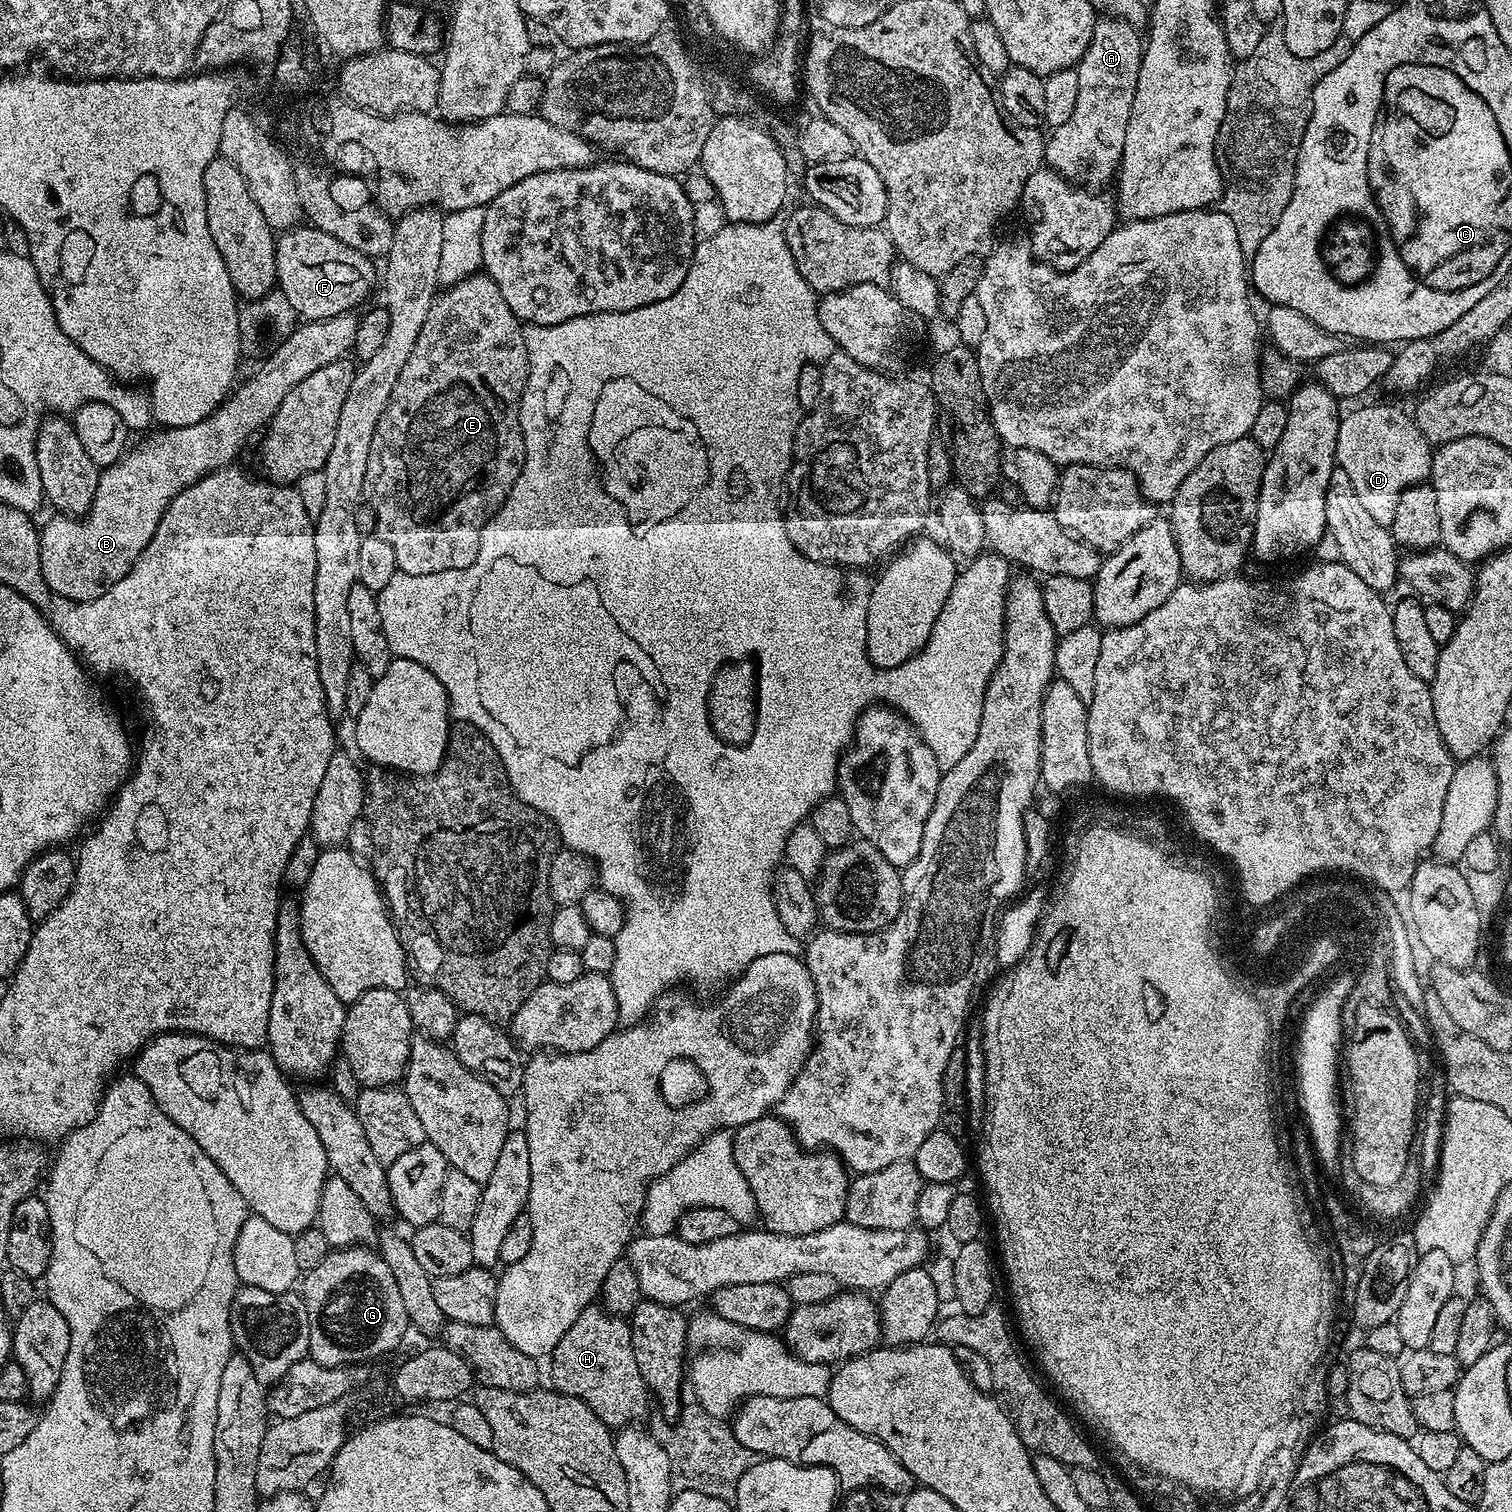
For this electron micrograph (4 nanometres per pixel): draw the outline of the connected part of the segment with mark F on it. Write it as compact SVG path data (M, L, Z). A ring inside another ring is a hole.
M297 226L281 235L276 241L276 283L278 291L290 302L290 306L294 306L297 317L303 318L305 321L325 320L326 318L334 318L343 312L350 312L359 309L359 304L367 298L372 292L372 287L377 287L378 272L376 276L376 268L373 257L362 254L358 250L354 250L354 246L346 246L346 242L342 242L339 236L331 236L323 232L321 228L313 228L311 226Z

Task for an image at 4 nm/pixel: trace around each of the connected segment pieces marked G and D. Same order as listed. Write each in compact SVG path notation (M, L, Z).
M349 1246L329 1251L328 1256L314 1266L314 1270L303 1273L302 1295L310 1326L308 1356L322 1366L347 1368L353 1364L368 1364L375 1356L394 1351L404 1331L410 1328L406 1306L402 1306L402 1297L398 1295L398 1286L394 1282L394 1274L390 1274L390 1266L386 1266L379 1251L368 1246Z
M1368 404L1365 408L1345 411L1336 443L1336 463L1350 478L1354 494L1374 522L1390 526L1398 498L1408 488L1425 483L1432 475L1434 448L1421 434L1415 419L1392 404Z

